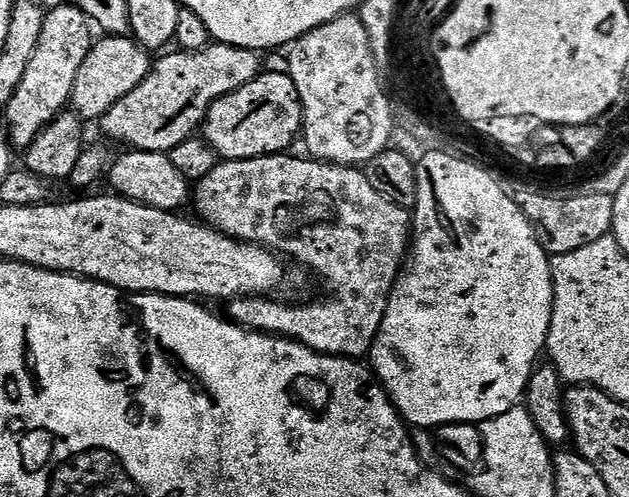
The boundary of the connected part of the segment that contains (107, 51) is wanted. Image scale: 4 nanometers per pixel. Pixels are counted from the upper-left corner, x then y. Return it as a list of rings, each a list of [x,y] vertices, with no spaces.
[[[102,36],[88,52],[76,84],[72,88],[70,106],[83,120],[100,120],[118,100],[140,85],[150,74],[151,55],[130,36]]]

